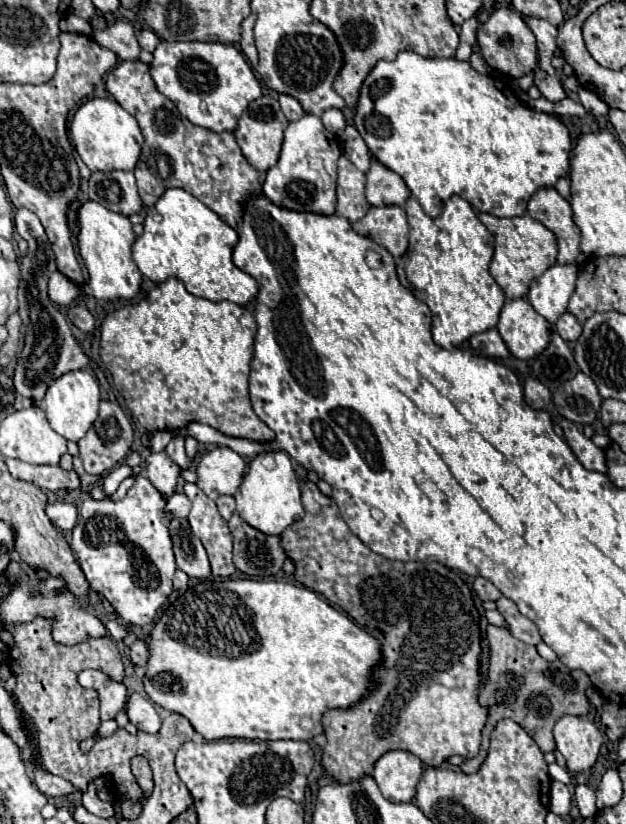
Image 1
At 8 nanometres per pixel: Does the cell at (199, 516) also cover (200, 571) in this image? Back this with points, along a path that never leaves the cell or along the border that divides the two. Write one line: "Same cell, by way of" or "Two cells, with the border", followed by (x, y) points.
Two cells, with the border (181, 490), (192, 501), (188, 521), (190, 522), (192, 533), (200, 539), (205, 547), (210, 562), (211, 577)

